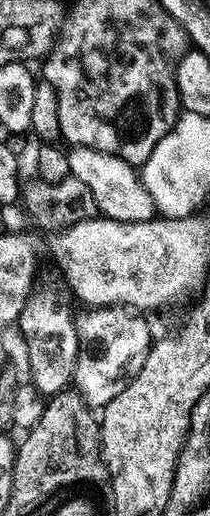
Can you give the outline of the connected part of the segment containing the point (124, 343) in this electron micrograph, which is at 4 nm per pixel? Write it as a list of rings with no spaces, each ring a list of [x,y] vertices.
[[[90,306],[84,311],[87,312],[74,316],[78,357],[72,384],[91,409],[101,410],[120,394],[123,385],[119,382],[133,378],[144,366],[144,358],[152,347],[152,335],[142,317],[145,315],[125,306]]]

